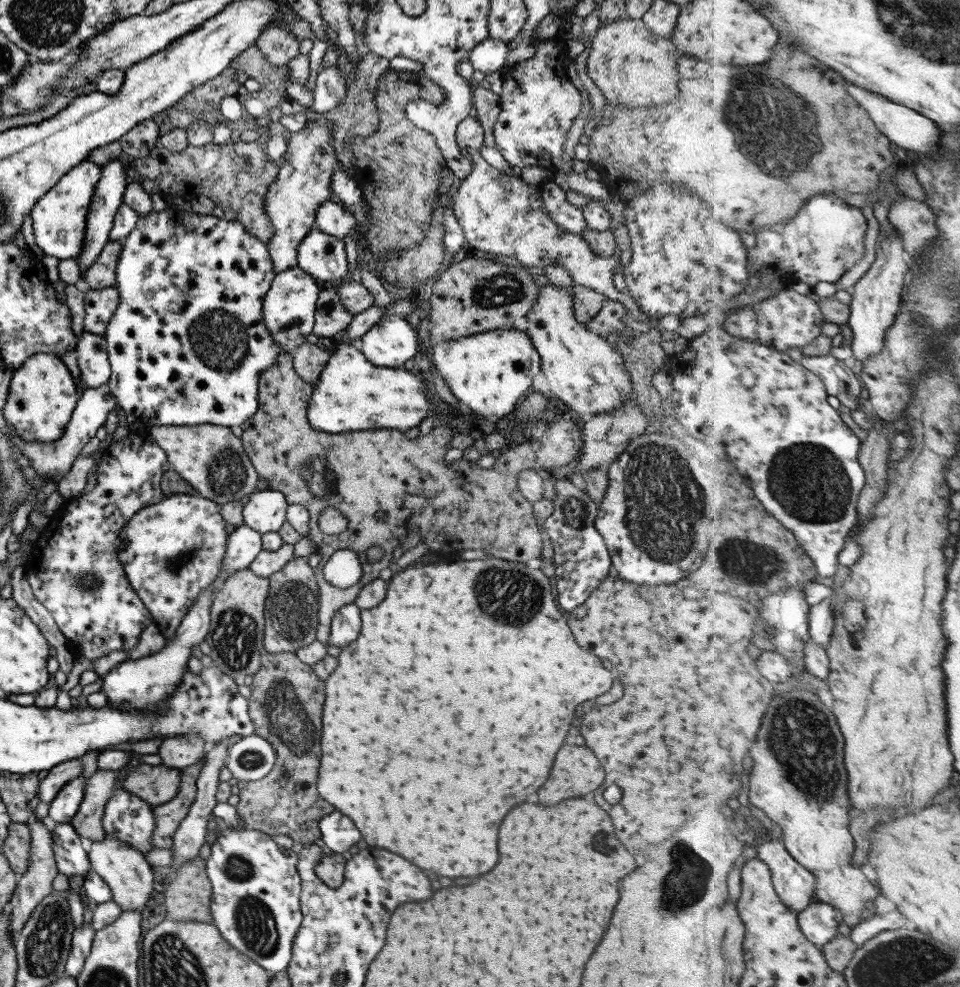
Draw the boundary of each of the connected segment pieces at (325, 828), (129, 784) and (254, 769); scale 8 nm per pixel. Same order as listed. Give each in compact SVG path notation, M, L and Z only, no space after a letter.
M332 812L321 818L319 829L326 849L333 852L346 852L360 840L360 832L354 822L340 812Z
M142 763L137 767L131 766L125 779L121 782L121 786L123 786L126 792L132 792L148 802L152 807L156 807L173 800L179 791L180 779L181 772L177 768L168 767L164 764L149 765Z
M252 734L230 746L225 766L241 783L260 781L271 772L275 760L274 747L266 739Z

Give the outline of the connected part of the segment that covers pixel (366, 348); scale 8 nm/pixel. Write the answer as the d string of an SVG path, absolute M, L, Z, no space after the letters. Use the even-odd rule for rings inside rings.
M390 311L359 340L366 360L380 367L402 367L418 348L417 333L406 319Z

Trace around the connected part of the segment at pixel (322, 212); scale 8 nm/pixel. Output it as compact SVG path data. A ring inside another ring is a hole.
M328 201L318 208L314 228L338 240L344 240L347 236L352 237L354 233L363 233L356 223L358 220L354 219L355 214L358 214L356 209Z

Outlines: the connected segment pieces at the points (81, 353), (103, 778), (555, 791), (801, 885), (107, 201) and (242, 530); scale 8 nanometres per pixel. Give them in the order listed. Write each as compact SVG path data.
M84 331L75 346L77 364L86 388L98 388L107 384L112 374L109 365L107 343L103 336Z
M98 769L86 781L83 801L71 820L73 829L82 837L99 841L105 837L102 826L104 807L115 793L117 774L113 770Z
M564 744L556 754L546 784L538 792L538 802L556 804L592 790L596 792L604 779L604 767L592 749Z
M783 838L767 839L758 857L770 865L776 890L792 912L801 913L815 902L817 876L794 858Z
M118 158L101 166L101 177L100 180L98 180L97 187L94 189L94 196L92 196L92 203L90 204L87 216L83 251L80 252L80 257L78 257L77 260L80 265L82 278L86 274L86 270L88 270L90 266L94 266L100 252L102 252L102 249L106 246L106 243L111 241L109 238L110 232L113 228L115 215L124 204L123 197L126 187L126 174Z
M242 523L231 527L227 540L227 551L224 553L221 570L231 575L234 572L249 568L249 564L263 549L261 534Z

